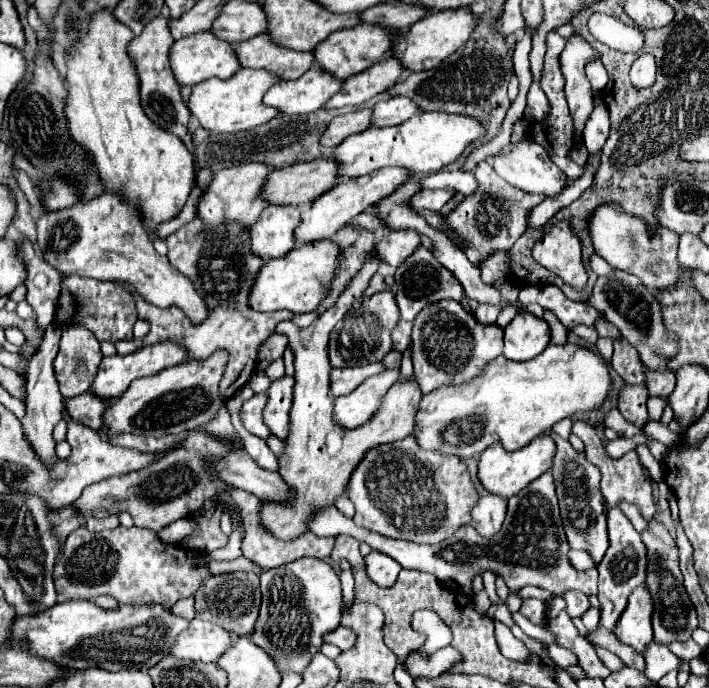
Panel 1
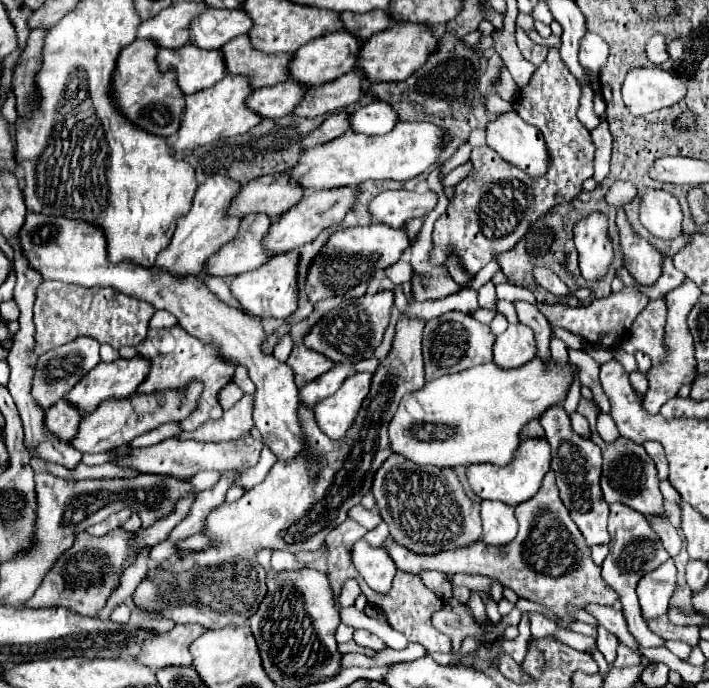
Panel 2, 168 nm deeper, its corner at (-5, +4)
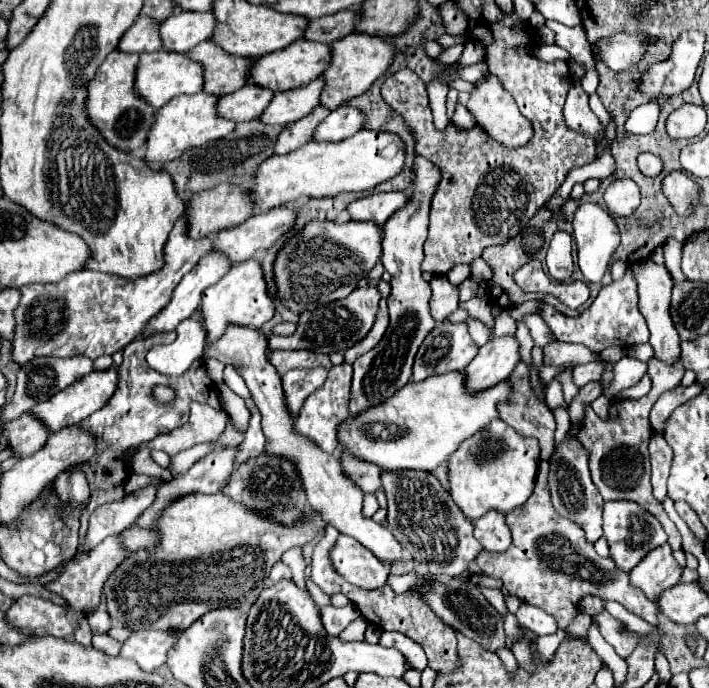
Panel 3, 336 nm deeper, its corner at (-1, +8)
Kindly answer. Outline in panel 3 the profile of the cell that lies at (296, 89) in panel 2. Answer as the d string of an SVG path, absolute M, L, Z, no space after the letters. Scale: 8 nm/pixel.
M245 84L245 88L239 88L233 94L219 96L217 114L233 122L257 120L261 112L267 108L271 98L273 98L273 92L267 92L265 88L259 88L259 86Z

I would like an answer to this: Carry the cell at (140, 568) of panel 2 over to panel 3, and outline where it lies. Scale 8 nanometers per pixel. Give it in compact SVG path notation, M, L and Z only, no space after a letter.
M94 633L92 635L92 645L109 656L117 656L122 647L122 643L112 639L107 633Z

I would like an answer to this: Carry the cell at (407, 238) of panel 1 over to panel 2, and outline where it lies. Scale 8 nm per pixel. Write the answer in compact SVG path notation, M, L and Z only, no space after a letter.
M371 224L367 228L361 228L361 226L343 228L331 234L331 238L327 240L325 248L321 248L321 254L319 258L315 258L307 276L307 286L311 286L309 300L319 302L327 296L345 294L349 288L369 280L369 276L377 272L379 268L385 270L393 266L409 246L411 242L409 242L407 232L403 228L393 230L387 224Z

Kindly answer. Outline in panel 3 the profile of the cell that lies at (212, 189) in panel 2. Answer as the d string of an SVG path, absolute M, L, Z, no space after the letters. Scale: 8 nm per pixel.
M185 216L175 222L165 244L165 266L137 280L121 280L103 272L73 272L59 284L29 284L21 288L21 300L15 308L15 338L11 360L27 364L35 356L87 356L91 360L103 354L115 354L133 342L151 316L171 300L175 286L209 252L209 238L193 240L187 236Z

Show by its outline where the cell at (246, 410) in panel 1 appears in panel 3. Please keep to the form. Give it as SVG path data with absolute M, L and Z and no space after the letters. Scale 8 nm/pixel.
M191 404L191 418L181 428L161 434L147 442L149 450L163 450L169 456L175 456L199 442L211 442L219 438L219 434L225 430L227 424L227 412L215 410L209 404Z

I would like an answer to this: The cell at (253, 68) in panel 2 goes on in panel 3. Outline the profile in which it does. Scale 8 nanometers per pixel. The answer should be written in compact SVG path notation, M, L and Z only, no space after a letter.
M211 40L197 44L197 48L191 48L187 56L203 66L203 92L223 96L247 84L251 60L221 52L217 44L211 44Z

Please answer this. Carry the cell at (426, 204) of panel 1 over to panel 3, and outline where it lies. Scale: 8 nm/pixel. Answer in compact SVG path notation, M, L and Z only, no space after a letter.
M383 192L383 194L371 194L353 200L347 206L347 212L351 220L371 220L383 226L385 220L389 220L389 216L399 208L403 208L407 202L409 202L409 194L405 192Z

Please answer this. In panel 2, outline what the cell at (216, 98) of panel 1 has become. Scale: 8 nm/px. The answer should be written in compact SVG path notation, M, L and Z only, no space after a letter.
M227 74L213 88L205 88L201 92L195 92L193 96L187 96L183 122L181 122L181 128L177 132L173 148L177 152L199 148L199 146L209 144L209 142L219 140L219 138L245 134L247 130L257 126L263 118L257 116L249 106L245 106L245 100L251 96L251 92L253 92L253 88L249 88L249 80L245 80L245 76Z

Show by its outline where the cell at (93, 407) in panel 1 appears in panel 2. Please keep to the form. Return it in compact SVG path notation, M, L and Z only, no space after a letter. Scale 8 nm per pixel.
M59 400L51 408L47 408L47 426L61 440L71 440L77 434L77 424L81 422L81 412L73 408L67 400Z

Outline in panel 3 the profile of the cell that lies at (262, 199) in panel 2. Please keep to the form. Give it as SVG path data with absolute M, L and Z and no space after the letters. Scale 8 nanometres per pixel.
M219 184L217 188L195 192L191 200L185 204L185 216L189 222L189 238L193 240L211 236L213 232L219 232L223 228L233 228L245 222L251 214L253 214L251 196L247 196L239 186L231 186L231 184Z

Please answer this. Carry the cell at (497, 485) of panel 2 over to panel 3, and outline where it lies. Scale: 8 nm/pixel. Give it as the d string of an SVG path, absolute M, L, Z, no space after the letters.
M501 418L493 420L477 438L461 442L461 448L447 460L449 494L467 520L475 522L489 510L509 514L533 494L539 464L539 442L517 434Z

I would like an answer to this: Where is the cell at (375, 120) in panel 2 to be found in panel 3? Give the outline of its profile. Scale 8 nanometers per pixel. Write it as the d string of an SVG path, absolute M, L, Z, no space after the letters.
M341 106L333 110L313 132L313 142L341 142L353 134L357 134L363 126L363 116L357 108Z

